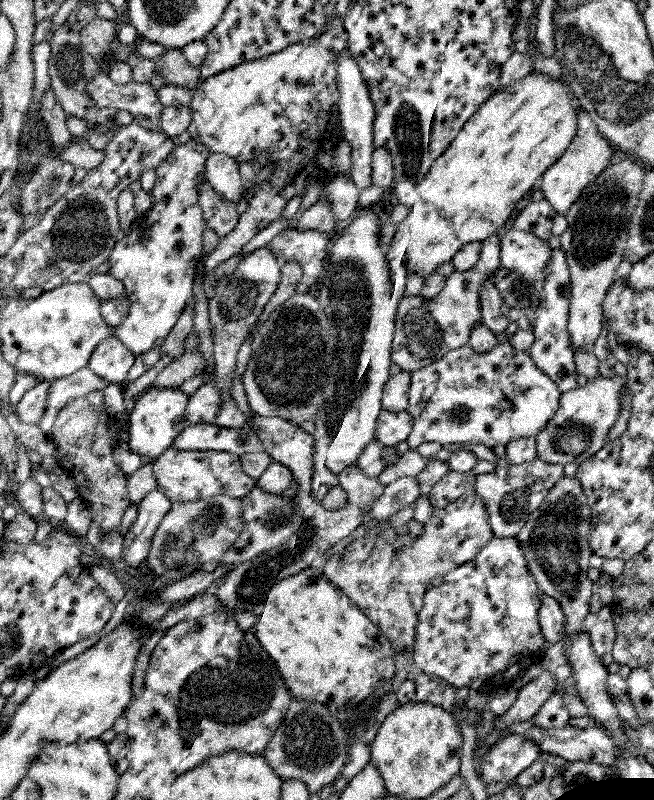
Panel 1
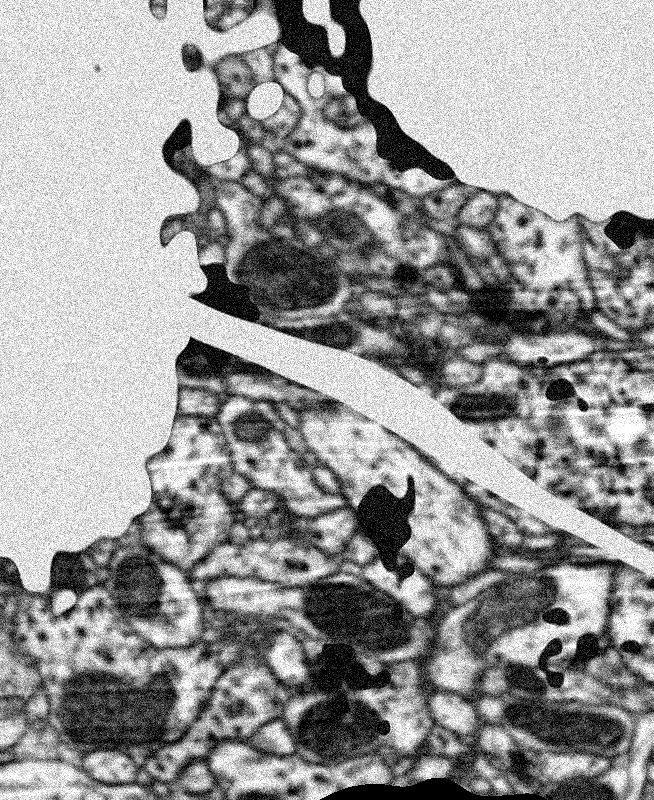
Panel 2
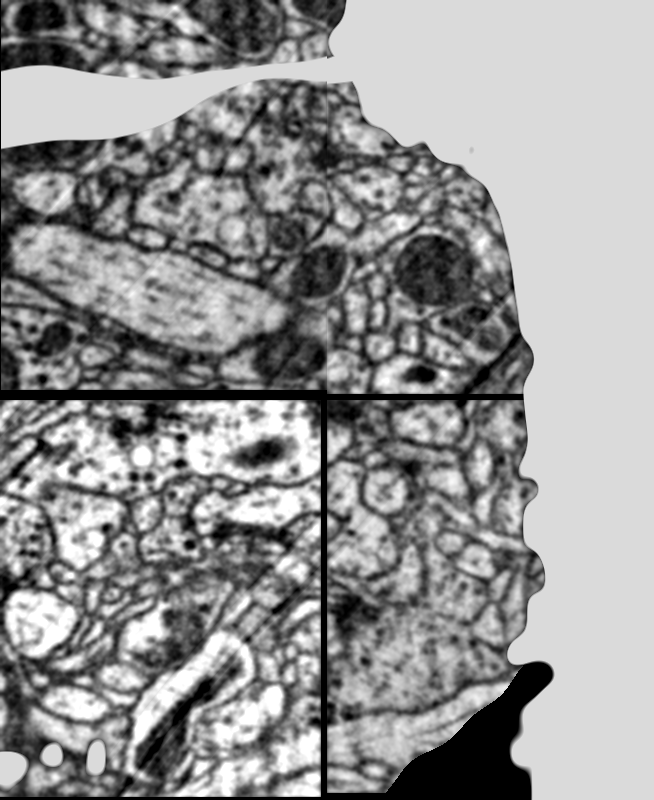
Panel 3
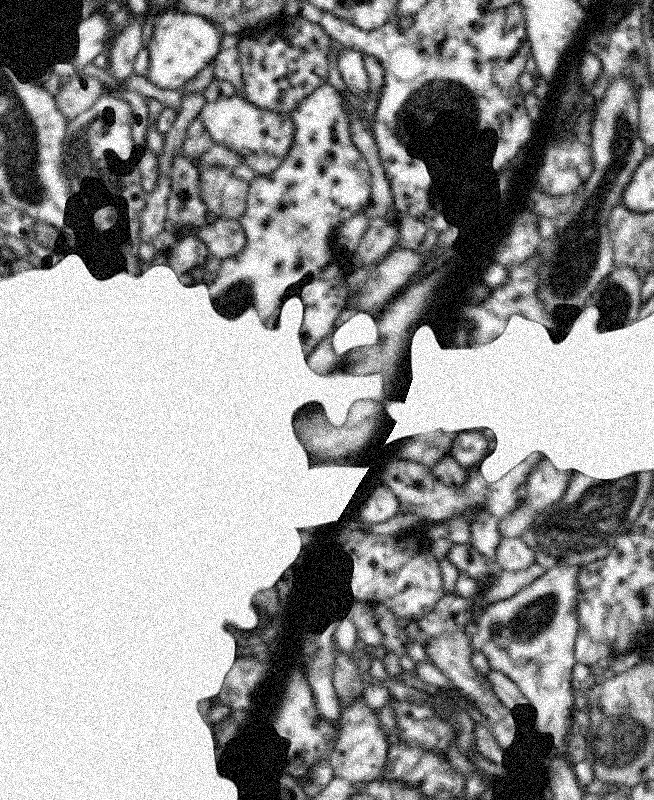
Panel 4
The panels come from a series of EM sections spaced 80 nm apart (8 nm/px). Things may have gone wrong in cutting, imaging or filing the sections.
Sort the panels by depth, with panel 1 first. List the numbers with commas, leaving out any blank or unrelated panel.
1, 2, 3, 4

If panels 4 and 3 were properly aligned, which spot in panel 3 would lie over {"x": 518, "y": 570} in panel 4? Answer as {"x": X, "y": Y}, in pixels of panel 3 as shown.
{"x": 294, "y": 39}

